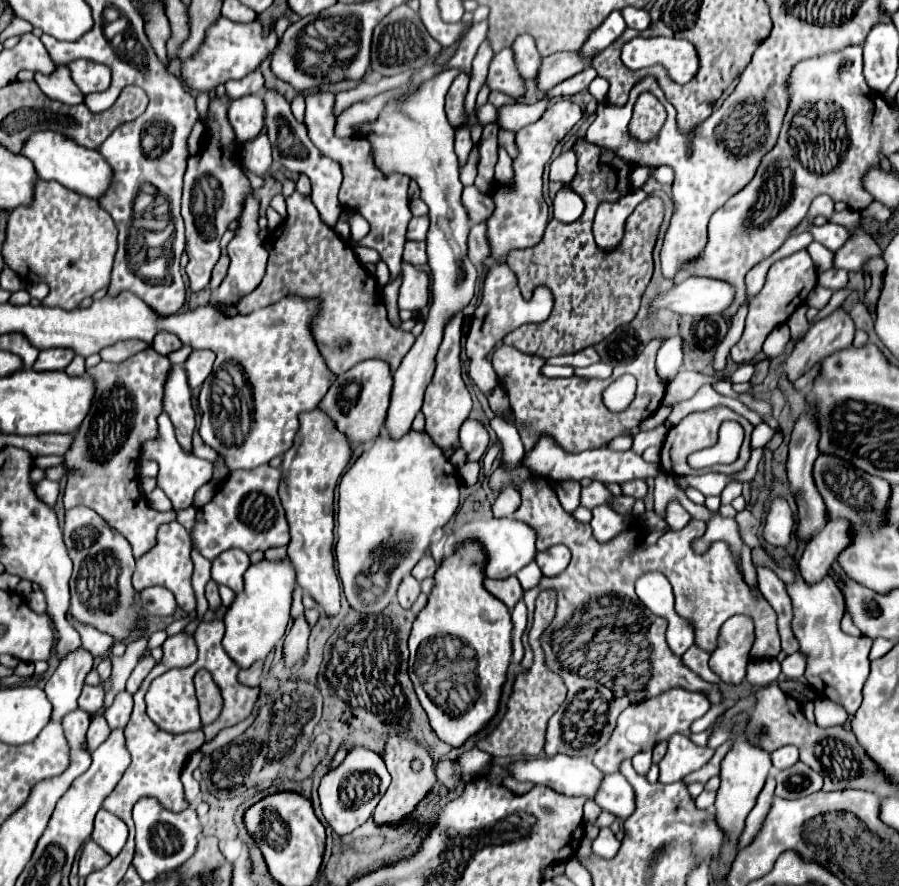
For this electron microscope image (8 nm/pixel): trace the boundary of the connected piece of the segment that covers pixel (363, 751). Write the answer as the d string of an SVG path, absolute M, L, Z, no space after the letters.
M353 744L345 756L345 760L333 768L319 786L319 798L321 798L321 808L323 808L323 816L327 820L327 824L339 834L351 834L357 826L361 826L375 810L375 806L379 804L381 796L385 794L387 786L391 782L391 776L387 772L385 760L363 746Z

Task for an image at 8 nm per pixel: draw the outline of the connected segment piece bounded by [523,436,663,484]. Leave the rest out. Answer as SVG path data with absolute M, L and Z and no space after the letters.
M543 436L531 452L525 454L523 458L523 466L527 466L531 472L541 474L553 482L557 480L583 480L583 478L591 478L591 480L599 480L599 482L627 482L633 478L655 478L659 474L663 474L659 464L649 464L645 462L639 454L633 454L633 450L629 452L613 452L609 448L597 448L597 450L587 450L581 454L567 454L563 452L549 436Z

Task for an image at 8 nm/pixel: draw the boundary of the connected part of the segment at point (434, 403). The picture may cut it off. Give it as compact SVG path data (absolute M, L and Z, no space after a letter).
M457 314L445 328L445 336L443 336L443 342L441 342L437 358L435 358L435 362L437 362L435 376L433 376L433 380L425 392L425 402L421 408L421 412L425 416L425 432L443 450L459 448L459 428L471 412L471 394L469 394L469 390L461 378L461 360L459 360L461 324L463 324L463 314Z

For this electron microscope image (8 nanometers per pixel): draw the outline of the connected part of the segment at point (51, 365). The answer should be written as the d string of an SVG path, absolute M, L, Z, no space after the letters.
M51 348L39 352L39 358L33 366L33 370L65 370L67 364L73 360L73 350L63 348Z

